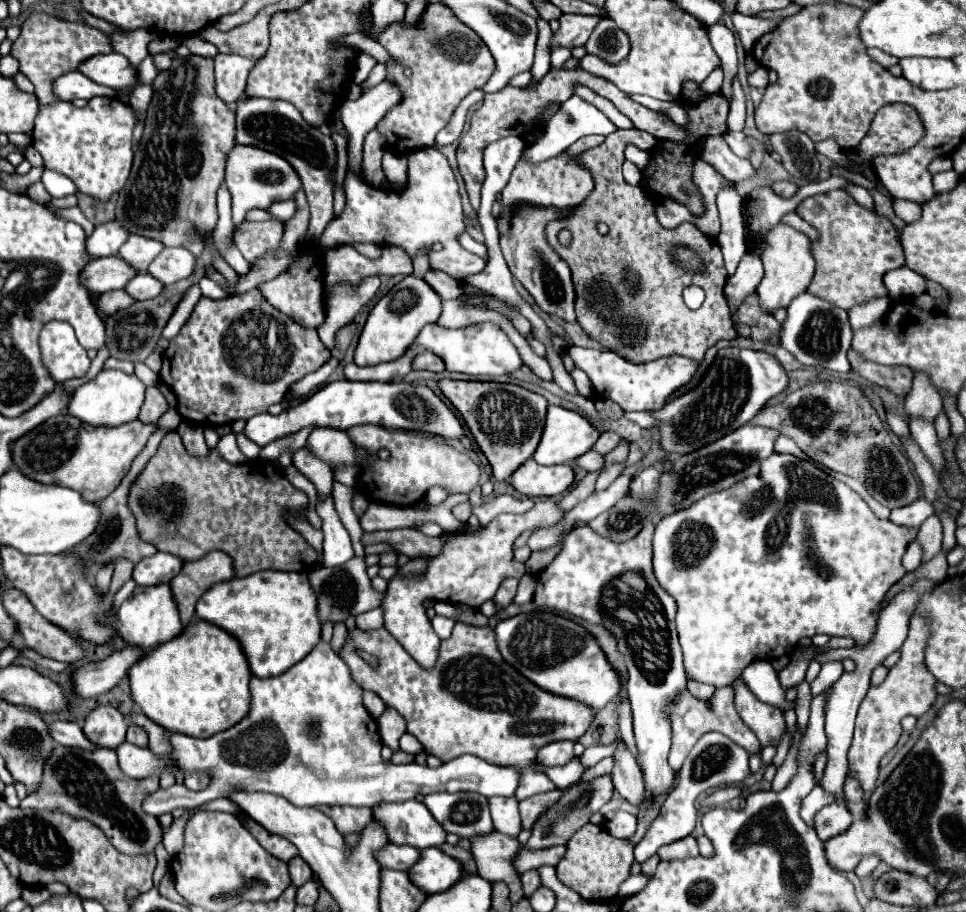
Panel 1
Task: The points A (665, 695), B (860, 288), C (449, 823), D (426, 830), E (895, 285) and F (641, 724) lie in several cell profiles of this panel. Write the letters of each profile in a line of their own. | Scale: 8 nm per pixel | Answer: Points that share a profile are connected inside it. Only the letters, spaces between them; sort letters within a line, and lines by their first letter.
A F
B
C
D
E

